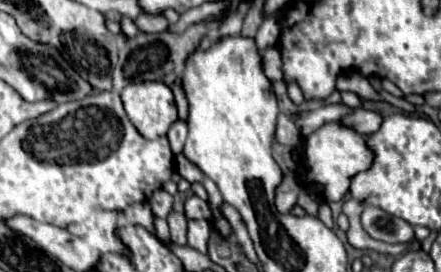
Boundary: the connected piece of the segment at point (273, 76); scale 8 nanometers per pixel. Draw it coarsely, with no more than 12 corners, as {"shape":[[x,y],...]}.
{"shape":[[275,45],[263,51],[265,73],[271,81],[283,79],[281,55]]}

